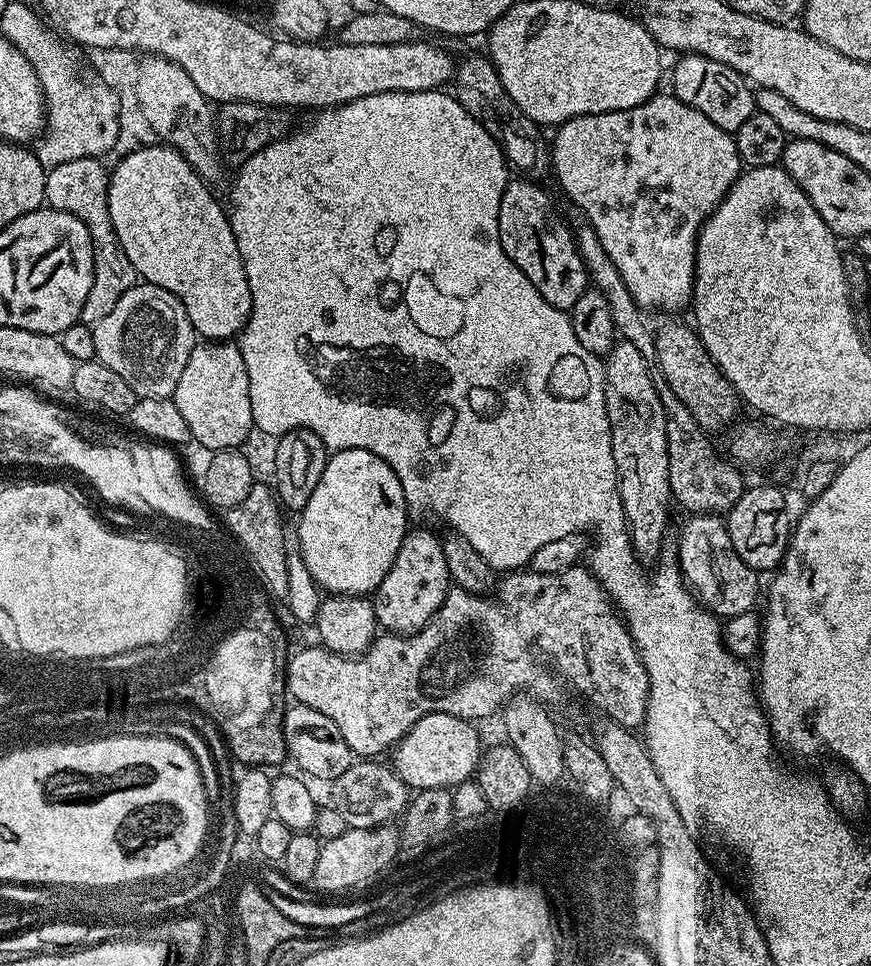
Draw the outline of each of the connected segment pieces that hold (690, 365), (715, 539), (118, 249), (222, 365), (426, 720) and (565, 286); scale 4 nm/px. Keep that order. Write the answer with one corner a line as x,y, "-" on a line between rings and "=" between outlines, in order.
664,318
660,325
657,327
655,325
657,348
655,367
662,370
671,390
674,390
674,394
689,408
690,414
706,433
714,434
719,428
724,427
727,429
737,423
739,416
736,415
739,414
740,408
742,409
741,401
732,389
732,383
714,362
714,358
710,358
695,327
691,323
683,324
676,319
680,318
=
697,513
682,528
678,542
678,567
692,594
720,618
753,611
762,594
759,573
746,566
730,542
725,521
715,513
=
74,158
74,162
62,162
62,166
54,166
46,172
46,190
44,198
47,207
57,208
63,212
74,214
82,226
90,234
92,257
94,258
94,282
90,286
90,294
86,294
86,303
82,305
80,323
95,325
111,314
114,306
122,299
122,294
138,283
138,277
130,258
126,258
126,250
122,250
122,242
118,242
118,234
114,234
114,222
110,222
110,206
108,205
109,169
104,169
103,159
=
200,342
197,343
196,347
193,348
192,353
190,354
190,359
186,362
186,367
182,370
182,378
178,378
178,386
176,387
174,393
174,399
176,405
178,406
178,411
182,414
182,418
186,418
186,426
190,426
190,434
192,435
192,440
195,443
200,443
201,449
207,448
231,448
233,450
239,449
241,447
240,443
243,442
244,439
247,438
248,435
253,435
254,432
254,425
252,422
252,411
250,410
250,378
246,378
246,362
242,362
242,354
240,353
240,346
239,343
236,342
=
449,712
426,714
394,746
390,764
409,789
455,789
462,781
473,779
479,769
482,747
476,726
464,717
=
532,178
509,179
498,206
498,234
502,250
506,250
510,262
530,278
534,290
538,290
550,306
570,310
590,287
588,271
578,254
574,232
556,213
551,194
536,184
539,183

